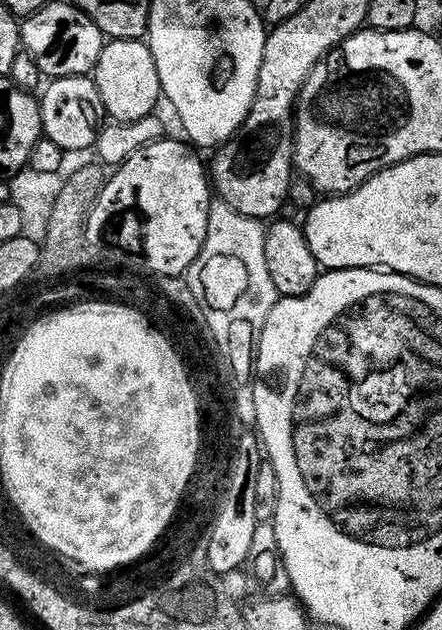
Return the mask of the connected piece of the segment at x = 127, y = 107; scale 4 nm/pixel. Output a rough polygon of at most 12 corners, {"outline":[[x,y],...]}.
{"outline":[[140,39],[105,40],[94,80],[113,122],[137,121],[162,97]]}

